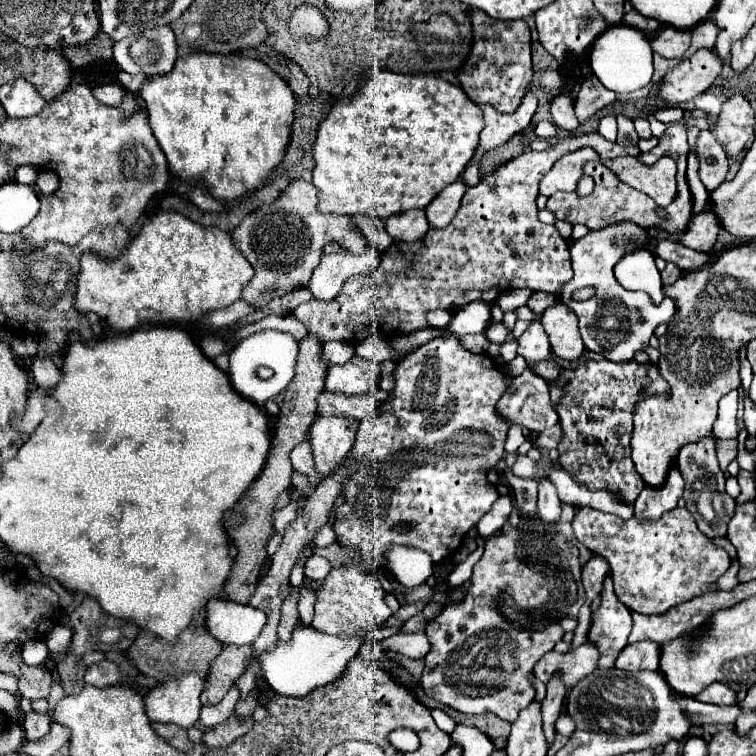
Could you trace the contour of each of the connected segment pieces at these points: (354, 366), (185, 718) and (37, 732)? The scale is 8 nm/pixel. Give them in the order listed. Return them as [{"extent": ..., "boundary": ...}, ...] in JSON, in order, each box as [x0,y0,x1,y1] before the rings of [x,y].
[{"extent":[325,356,381,394],"boundary":[[[353,356],[347,364],[331,366],[325,378],[327,392],[343,394],[365,394],[373,388],[379,388],[381,366],[377,362]]]},{"extent":[145,670,207,728],"boundary":[[[193,670],[179,678],[169,678],[145,696],[145,710],[151,722],[171,722],[191,728],[199,720],[201,694],[207,678]]]},{"extent":[23,712,51,740],"boundary":[[[27,712],[23,718],[23,730],[25,730],[25,738],[27,740],[39,740],[43,736],[49,734],[51,726],[51,716],[49,714],[41,714],[41,712]]]}]

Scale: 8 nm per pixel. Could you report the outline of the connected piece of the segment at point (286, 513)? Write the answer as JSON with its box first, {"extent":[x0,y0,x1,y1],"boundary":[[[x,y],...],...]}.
{"extent":[273,502,297,532],"boundary":[[[295,502],[287,504],[283,510],[275,510],[275,514],[273,514],[273,526],[275,526],[275,530],[277,532],[285,532],[287,522],[291,522],[295,516],[297,516],[297,504]]]}

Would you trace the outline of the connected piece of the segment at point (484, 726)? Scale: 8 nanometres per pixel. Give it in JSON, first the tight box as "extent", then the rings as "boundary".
{"extent":[445,708,511,748],"boundary":[[[445,708],[445,712],[447,712],[457,724],[475,726],[475,728],[479,728],[481,732],[489,734],[489,738],[495,742],[497,748],[505,748],[507,738],[509,738],[509,732],[511,732],[511,724],[509,724],[509,722],[503,722],[503,720],[501,720],[499,716],[495,716],[495,714],[467,716],[467,714],[461,714],[461,712],[451,710],[451,708]]]}

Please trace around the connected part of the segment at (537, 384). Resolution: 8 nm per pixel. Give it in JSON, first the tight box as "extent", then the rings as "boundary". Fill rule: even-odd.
{"extent":[497,368,559,432],"boundary":[[[527,368],[513,384],[513,394],[503,394],[497,410],[509,418],[511,424],[521,424],[531,432],[543,432],[559,422],[549,406],[549,382]]]}

